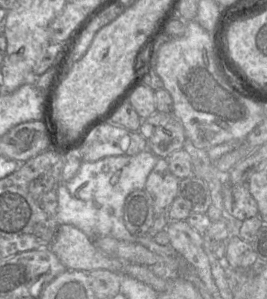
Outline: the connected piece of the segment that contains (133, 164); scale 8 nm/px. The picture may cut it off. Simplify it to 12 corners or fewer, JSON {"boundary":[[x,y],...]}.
{"boundary":[[159,158],[82,161],[58,187],[59,224],[93,241],[113,237],[159,255],[170,245],[131,234],[126,198],[145,189]]}

